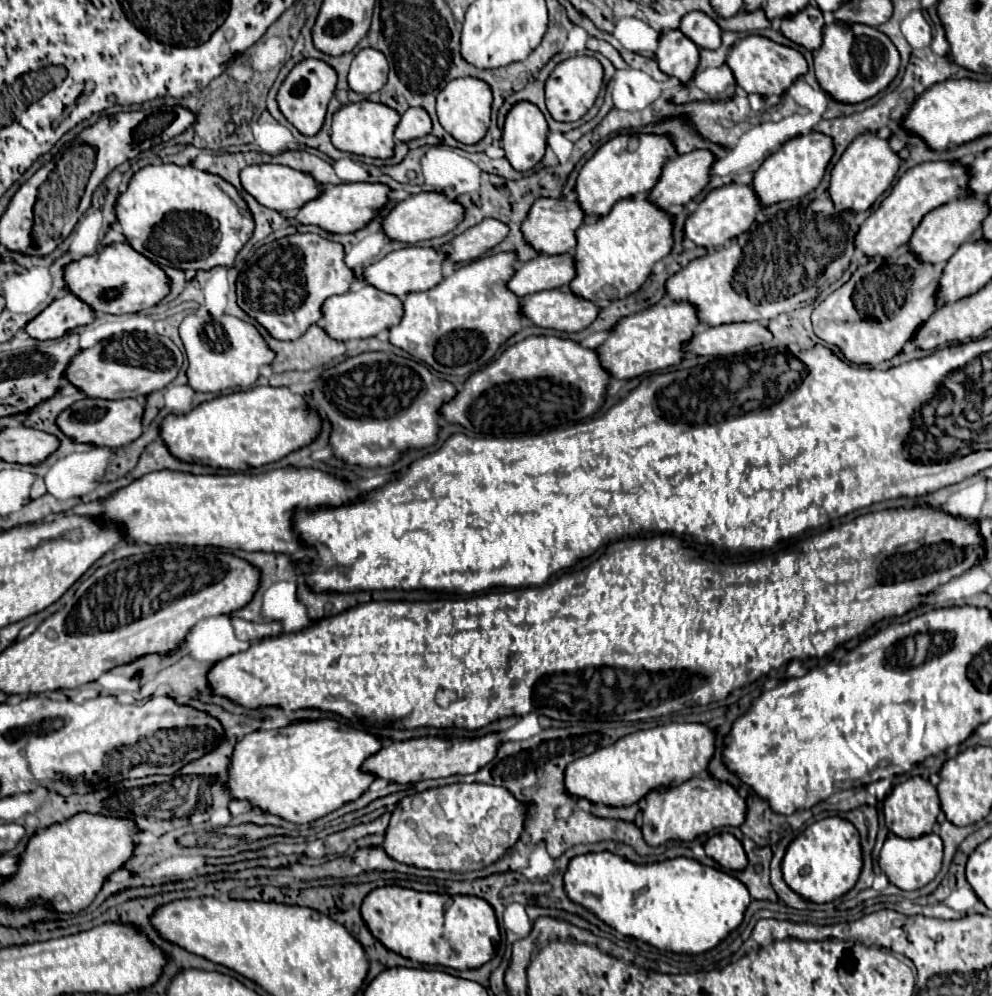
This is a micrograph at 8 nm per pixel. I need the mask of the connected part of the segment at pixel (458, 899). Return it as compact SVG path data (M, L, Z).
M399 886L373 890L361 906L367 928L389 948L419 964L439 964L455 970L479 968L495 956L501 934L495 910L477 896L441 896Z

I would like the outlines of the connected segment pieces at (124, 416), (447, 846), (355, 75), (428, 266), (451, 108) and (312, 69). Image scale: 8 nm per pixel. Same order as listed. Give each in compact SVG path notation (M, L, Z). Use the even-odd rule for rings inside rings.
M83 398L79 402L73 402L69 408L65 408L55 424L59 430L69 436L77 444L93 444L101 448L119 448L135 438L141 436L141 416L143 408L141 402L127 398L127 400L99 400L99 398Z
M449 784L433 790L425 790L415 796L403 798L395 812L391 814L389 828L385 832L383 848L389 858L429 870L451 870L451 872L469 872L481 870L501 858L519 838L525 820L525 804L513 800L505 788L489 786L489 784Z
M365 48L353 58L347 82L353 92L367 96L379 92L385 86L387 72L389 72L387 58L379 50Z
M407 246L403 250L397 250L397 252L389 252L383 260L371 264L371 266L365 266L363 268L363 280L385 292L385 294L393 294L393 296L405 296L405 294L411 294L411 292L423 292L423 290L429 290L433 286L437 286L443 276L441 276L441 264L445 262L445 254L435 250L435 248L419 248L419 246Z
M477 78L451 80L437 94L437 116L445 132L461 144L477 144L489 130L491 122L491 88Z
M309 58L295 64L295 68L283 80L277 92L279 110L303 136L315 136L321 130L327 104L335 94L335 82L337 82L337 74L333 72L333 68L329 68L329 64L321 60L309 60Z

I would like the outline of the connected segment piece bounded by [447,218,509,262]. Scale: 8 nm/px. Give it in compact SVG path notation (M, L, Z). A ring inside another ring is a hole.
M487 218L481 224L465 230L463 234L455 236L449 242L447 260L451 260L451 262L471 262L471 260L477 260L487 250L497 246L507 236L507 232L509 232L509 228L505 228L505 224L501 224L499 220Z

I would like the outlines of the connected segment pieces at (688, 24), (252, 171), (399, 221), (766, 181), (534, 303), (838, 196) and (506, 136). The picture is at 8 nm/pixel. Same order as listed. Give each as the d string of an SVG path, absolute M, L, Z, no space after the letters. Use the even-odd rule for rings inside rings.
M689 12L689 16L681 18L679 30L697 46L715 50L721 46L721 30L719 26L705 16L703 12Z
M257 164L247 166L241 170L241 186L265 208L277 210L277 212L293 212L305 204L305 200L313 200L313 196L319 196L317 182L303 172L297 172L293 168L285 168L281 164Z
M421 192L415 196L409 196L407 200L395 204L387 216L383 216L383 232L389 240L405 242L405 244L415 244L421 240L429 240L435 236L443 236L451 232L459 222L463 220L463 208L441 196L439 192Z
M809 132L787 140L779 152L771 154L755 172L751 188L761 206L771 206L783 200L795 200L815 190L825 174L825 168L833 156L833 140L821 132Z
M545 290L521 298L521 314L545 330L581 332L597 318L599 308L589 300L569 296L565 290Z
M861 134L857 140L853 140L843 156L837 160L837 164L831 170L829 180L829 198L835 208L843 208L847 212L865 212L873 206L873 202L891 186L897 170L899 170L899 156L891 152L887 140L877 138L877 134Z
M529 102L515 104L503 128L503 150L509 164L519 172L527 172L543 160L545 146L547 120L541 110Z

